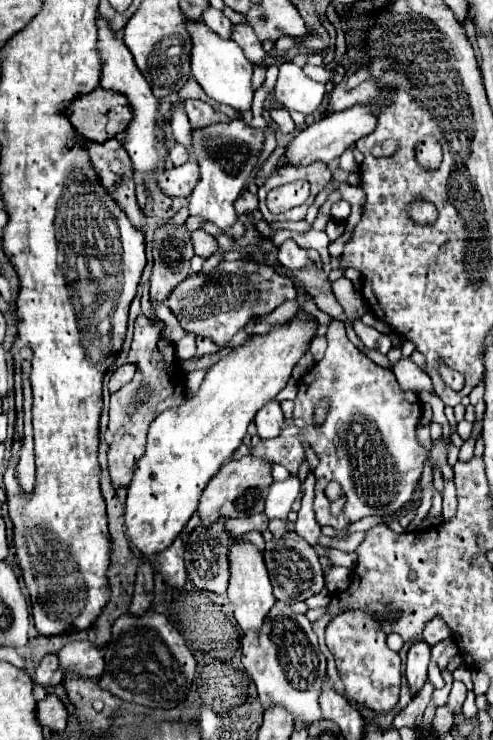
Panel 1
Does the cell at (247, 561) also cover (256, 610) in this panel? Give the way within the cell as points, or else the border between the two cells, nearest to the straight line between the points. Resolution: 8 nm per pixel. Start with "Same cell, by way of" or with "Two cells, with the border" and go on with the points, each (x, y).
Same cell, by way of (246, 586)

